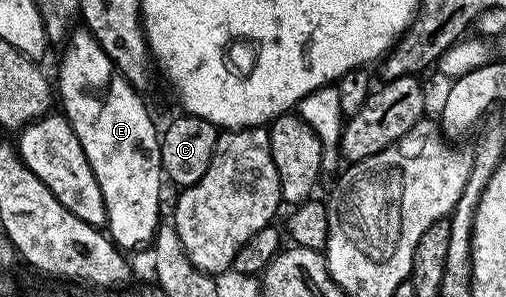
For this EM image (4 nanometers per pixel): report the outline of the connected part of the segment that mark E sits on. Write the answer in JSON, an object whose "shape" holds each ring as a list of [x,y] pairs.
{"shape":[[[87,28],[73,29],[67,45],[63,46],[60,57],[60,70],[54,73],[54,85],[58,90],[58,105],[61,105],[62,116],[70,123],[74,135],[78,135],[78,143],[82,143],[82,151],[86,151],[86,159],[90,163],[90,171],[98,179],[98,187],[102,187],[102,199],[106,203],[106,232],[112,238],[112,244],[121,250],[129,251],[144,241],[151,242],[155,236],[160,218],[160,133],[158,125],[152,122],[148,109],[137,89],[131,85],[121,73],[112,66],[110,55],[102,51],[98,39],[88,32]]]}

